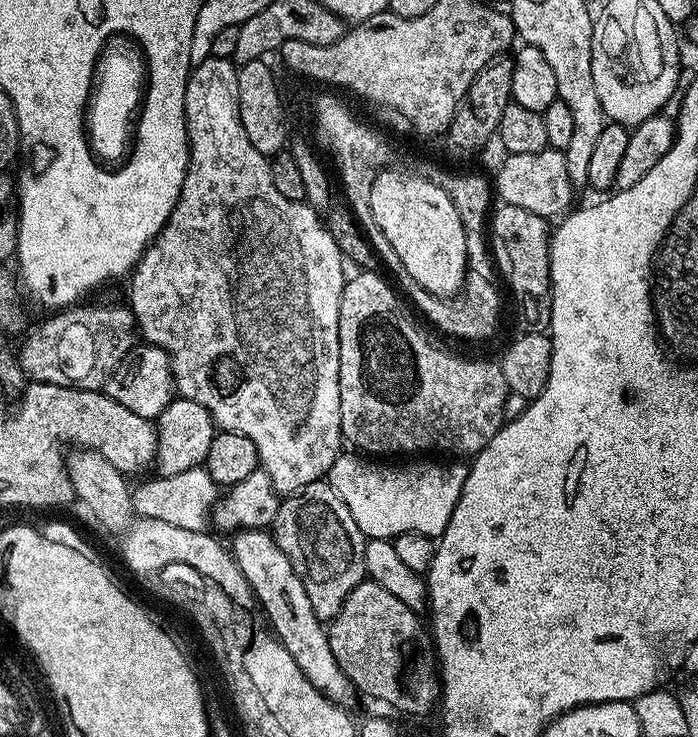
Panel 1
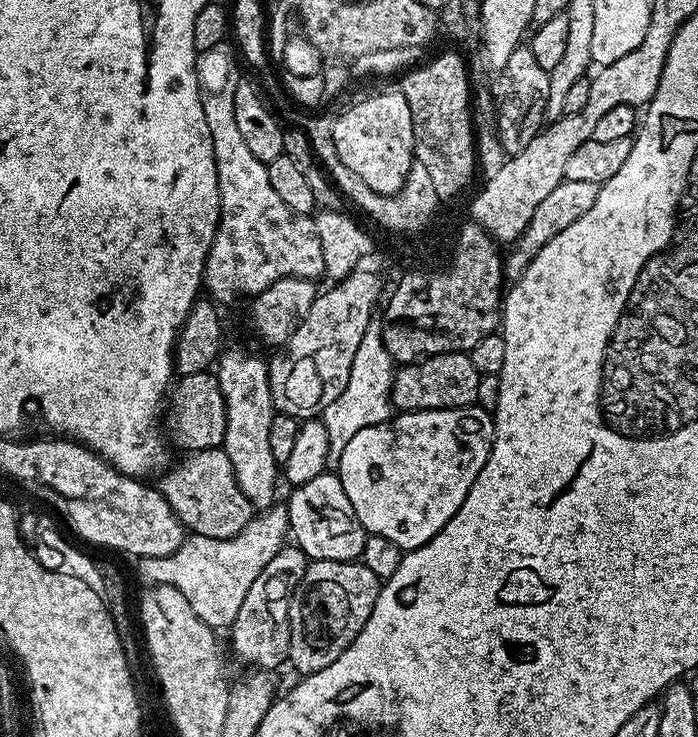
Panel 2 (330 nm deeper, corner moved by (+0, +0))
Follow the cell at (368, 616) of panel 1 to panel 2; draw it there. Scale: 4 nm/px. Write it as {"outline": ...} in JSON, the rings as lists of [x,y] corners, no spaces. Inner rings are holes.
{"outline":[[[313,560],[309,563],[288,601],[288,660],[301,677],[326,670],[352,645],[374,610],[381,587],[382,581],[363,562]]]}

